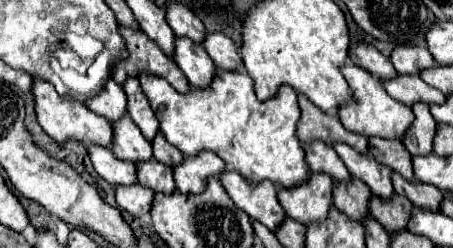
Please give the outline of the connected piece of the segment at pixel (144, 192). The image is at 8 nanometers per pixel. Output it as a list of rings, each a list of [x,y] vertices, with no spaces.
[[[137,182],[131,186],[117,186],[115,198],[117,198],[119,208],[127,210],[133,216],[141,216],[141,214],[147,214],[151,210],[153,192],[151,192],[151,188]]]

